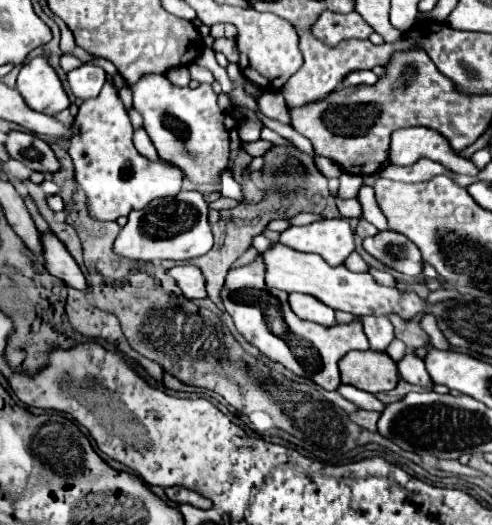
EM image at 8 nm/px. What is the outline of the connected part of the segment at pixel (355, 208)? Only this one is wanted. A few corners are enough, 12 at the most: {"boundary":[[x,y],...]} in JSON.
{"boundary":[[334,196],[344,217],[360,217],[362,207],[357,198],[342,200]]}

